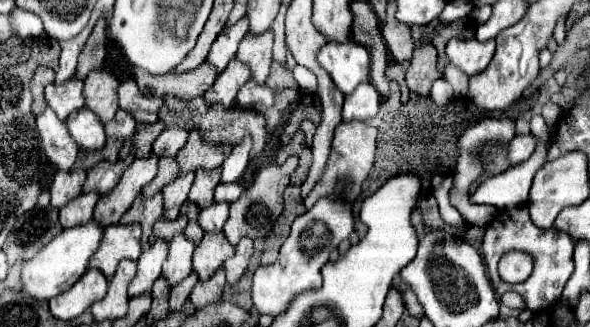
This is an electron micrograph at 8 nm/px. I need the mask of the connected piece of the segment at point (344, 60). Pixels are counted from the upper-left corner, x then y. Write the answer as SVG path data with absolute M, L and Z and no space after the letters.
M328 41L326 45L322 45L322 49L318 49L316 61L322 69L326 69L326 73L330 73L332 81L344 95L352 93L358 83L368 81L370 53L354 41Z

